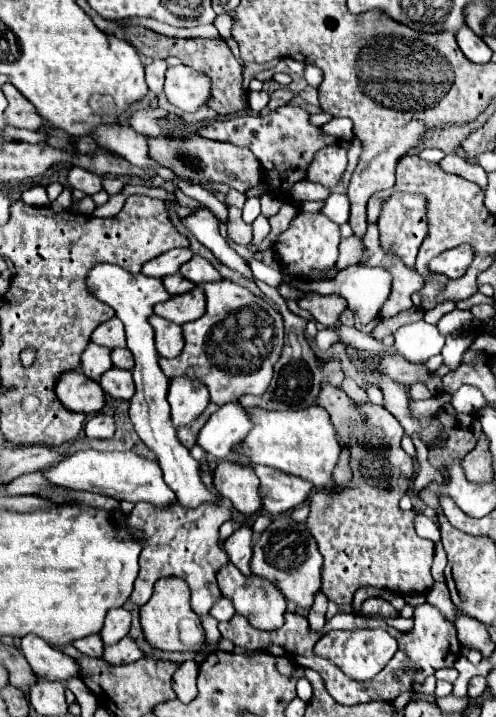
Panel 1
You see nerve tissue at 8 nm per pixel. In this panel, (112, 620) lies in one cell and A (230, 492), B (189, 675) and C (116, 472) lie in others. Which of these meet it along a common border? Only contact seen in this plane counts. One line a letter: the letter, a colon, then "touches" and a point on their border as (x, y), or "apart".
A: apart
B: apart
C: apart

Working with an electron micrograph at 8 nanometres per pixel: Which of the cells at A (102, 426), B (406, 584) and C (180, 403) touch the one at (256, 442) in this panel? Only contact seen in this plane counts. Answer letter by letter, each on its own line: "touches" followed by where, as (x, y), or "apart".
A: apart
B: touches (332, 423)
C: apart

